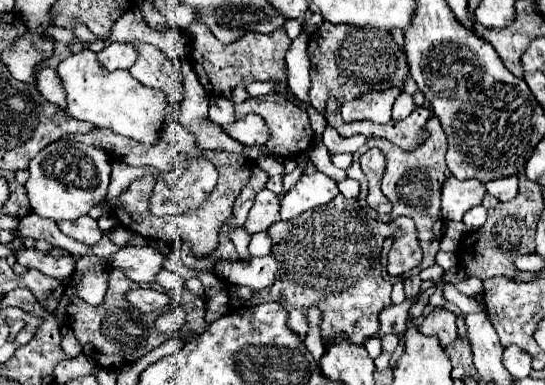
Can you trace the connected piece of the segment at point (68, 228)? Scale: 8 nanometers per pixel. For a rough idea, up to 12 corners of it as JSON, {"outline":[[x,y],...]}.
{"outline":[[89,215],[59,221],[67,237],[87,247],[97,245],[101,229]]}

